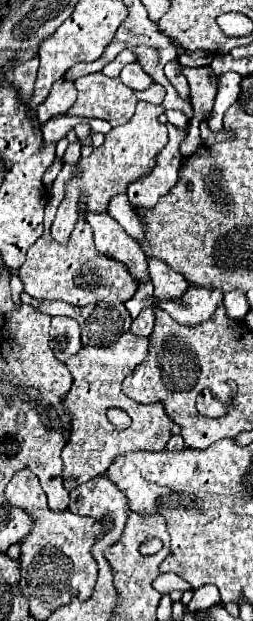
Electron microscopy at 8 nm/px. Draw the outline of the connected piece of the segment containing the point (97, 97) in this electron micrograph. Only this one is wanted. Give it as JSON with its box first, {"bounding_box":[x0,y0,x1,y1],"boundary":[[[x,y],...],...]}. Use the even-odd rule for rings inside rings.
{"bounding_box":[65,72,165,126],"boundary":[[[95,72],[95,74],[85,74],[81,78],[75,80],[75,88],[79,90],[79,98],[75,102],[75,106],[71,106],[65,114],[69,116],[81,116],[81,118],[101,118],[101,120],[107,120],[111,122],[111,126],[119,126],[119,124],[125,124],[131,120],[133,112],[135,112],[135,106],[139,100],[145,100],[145,102],[151,102],[155,106],[159,106],[165,98],[165,90],[161,84],[153,84],[151,88],[143,90],[143,92],[137,92],[137,90],[131,90],[127,88],[119,78],[109,78],[105,76],[103,72]]]}

